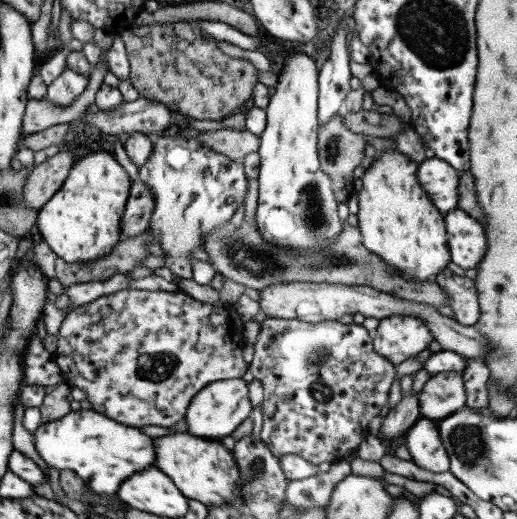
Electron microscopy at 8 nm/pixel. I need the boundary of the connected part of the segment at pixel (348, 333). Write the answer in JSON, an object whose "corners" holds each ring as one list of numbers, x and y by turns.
{"corners":[[281,318,265,319,253,343,254,355,248,364,254,378,264,388,263,424,260,439,276,457,295,454,311,464,350,462,361,440,368,434,369,422,387,406,396,365,374,349,371,336,362,323,343,324,340,320,310,323]]}

